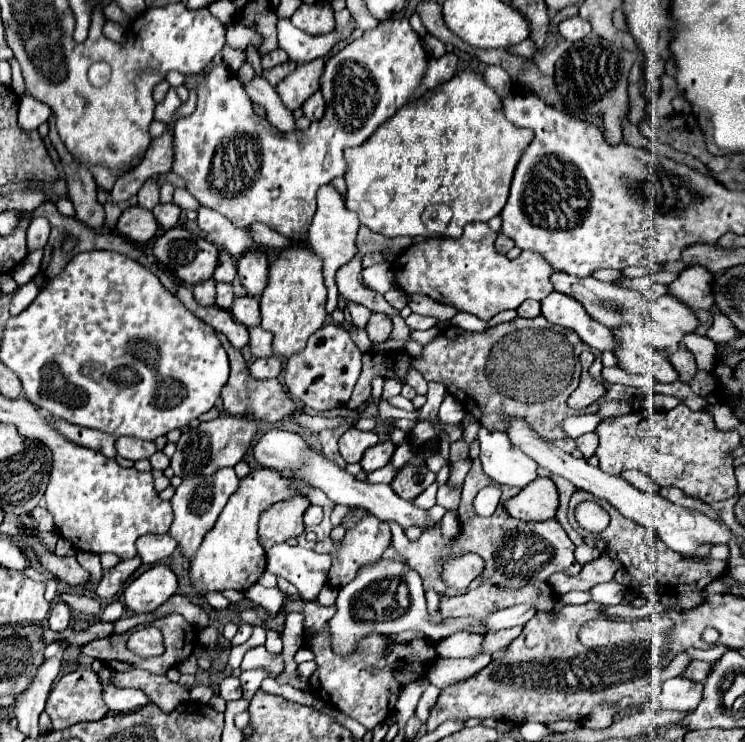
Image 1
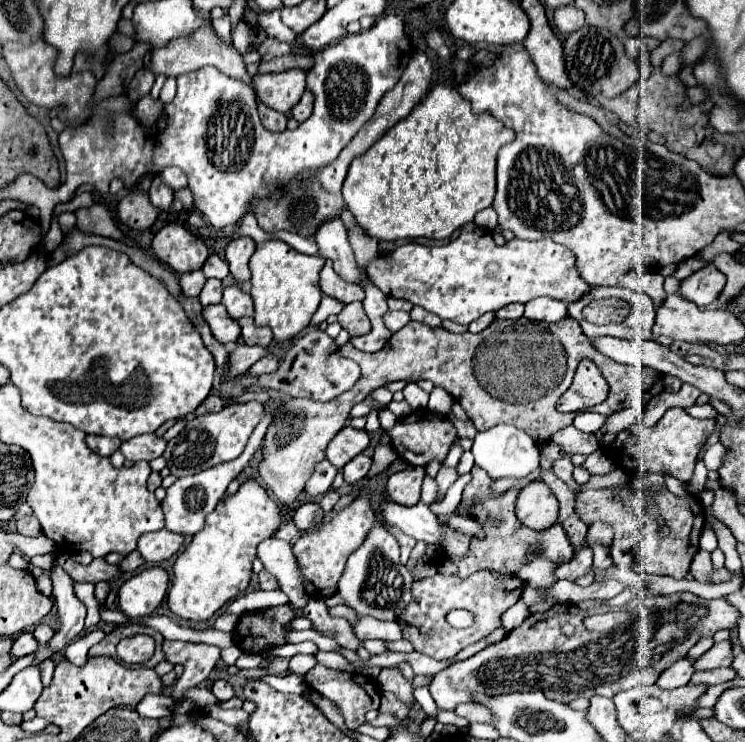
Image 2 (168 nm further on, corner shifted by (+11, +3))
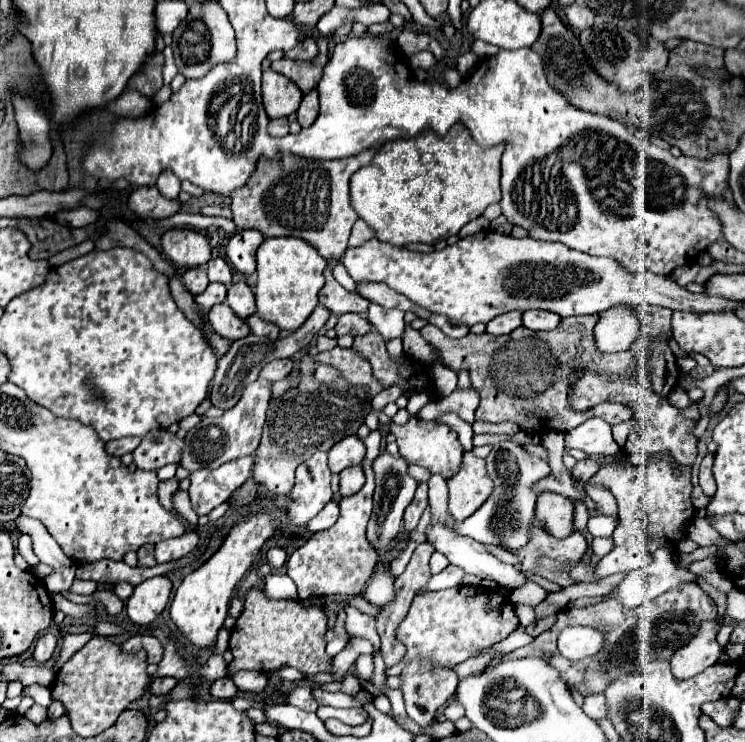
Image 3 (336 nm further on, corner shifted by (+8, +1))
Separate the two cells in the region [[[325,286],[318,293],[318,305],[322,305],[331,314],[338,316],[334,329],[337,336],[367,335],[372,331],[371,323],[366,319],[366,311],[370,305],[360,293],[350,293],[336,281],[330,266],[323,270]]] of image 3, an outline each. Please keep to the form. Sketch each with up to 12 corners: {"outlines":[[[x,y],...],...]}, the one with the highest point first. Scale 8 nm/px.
{"outlines":[[[330,266],[318,305],[336,316],[366,314],[370,305],[336,281]],[[343,313],[337,336],[362,336],[373,329],[366,314]]]}

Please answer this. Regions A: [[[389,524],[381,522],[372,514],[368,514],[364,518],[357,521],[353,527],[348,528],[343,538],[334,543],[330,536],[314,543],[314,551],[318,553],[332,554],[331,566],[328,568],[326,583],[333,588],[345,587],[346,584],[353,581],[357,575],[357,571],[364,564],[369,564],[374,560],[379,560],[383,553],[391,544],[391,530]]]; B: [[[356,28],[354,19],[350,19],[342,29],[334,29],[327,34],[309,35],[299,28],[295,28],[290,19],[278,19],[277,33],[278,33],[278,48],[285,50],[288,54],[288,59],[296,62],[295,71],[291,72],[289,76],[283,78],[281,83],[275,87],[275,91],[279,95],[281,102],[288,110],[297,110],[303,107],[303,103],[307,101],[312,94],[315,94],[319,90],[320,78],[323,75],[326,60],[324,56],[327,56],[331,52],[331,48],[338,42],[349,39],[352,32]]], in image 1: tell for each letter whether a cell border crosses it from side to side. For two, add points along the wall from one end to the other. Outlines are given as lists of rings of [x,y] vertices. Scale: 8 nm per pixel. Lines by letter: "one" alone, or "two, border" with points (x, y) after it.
A: one
B: two, border (323, 57), (315, 57), (296, 64)

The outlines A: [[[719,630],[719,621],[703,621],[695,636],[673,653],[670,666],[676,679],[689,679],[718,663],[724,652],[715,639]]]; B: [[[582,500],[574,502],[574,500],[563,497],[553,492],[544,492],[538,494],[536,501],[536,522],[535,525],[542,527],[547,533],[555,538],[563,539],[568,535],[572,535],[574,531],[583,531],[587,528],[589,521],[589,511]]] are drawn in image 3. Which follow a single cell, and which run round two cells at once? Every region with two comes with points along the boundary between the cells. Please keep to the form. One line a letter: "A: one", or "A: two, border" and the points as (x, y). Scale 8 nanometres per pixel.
A: one
B: two, border (574, 502), (573, 525), (576, 530)

